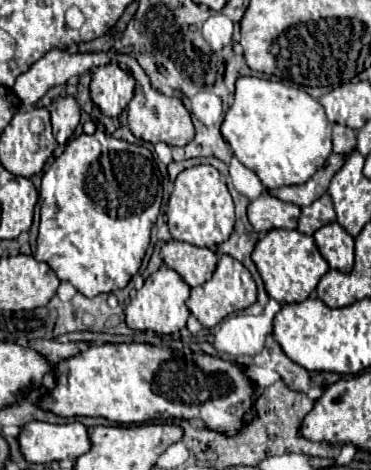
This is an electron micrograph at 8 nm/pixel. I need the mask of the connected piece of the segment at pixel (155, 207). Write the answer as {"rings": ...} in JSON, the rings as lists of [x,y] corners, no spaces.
{"rings":[[[96,131],[94,135],[78,135],[66,145],[64,153],[60,157],[56,157],[54,163],[44,173],[42,185],[40,185],[40,207],[42,207],[40,209],[40,233],[38,233],[38,245],[36,245],[36,255],[34,257],[38,261],[48,263],[54,269],[54,273],[58,275],[60,281],[72,283],[86,297],[96,297],[100,293],[112,293],[116,289],[124,289],[142,265],[146,249],[150,245],[150,229],[156,223],[160,207],[162,207],[162,173],[156,165],[156,159],[154,159],[152,151],[142,147],[142,145],[134,145],[134,143],[116,139],[116,137],[108,135],[106,131]]]}

